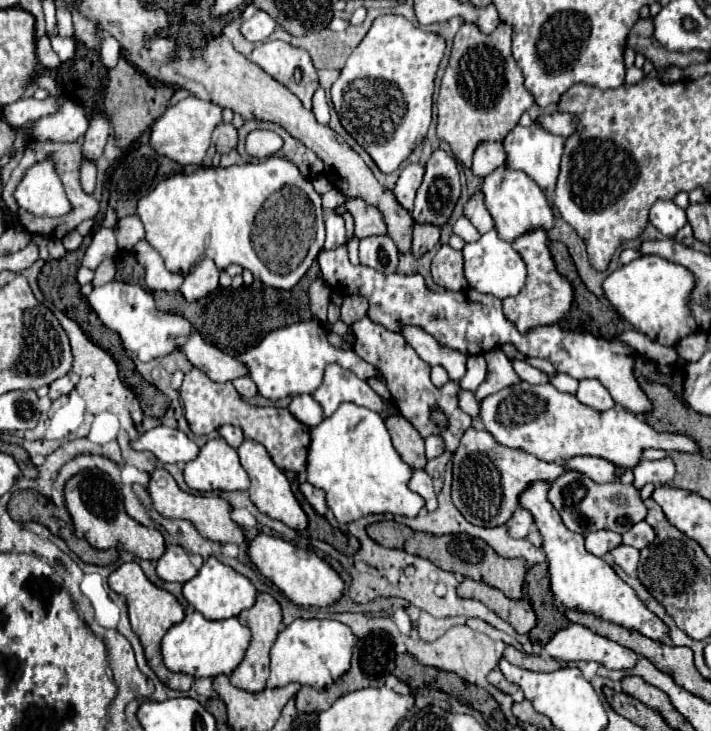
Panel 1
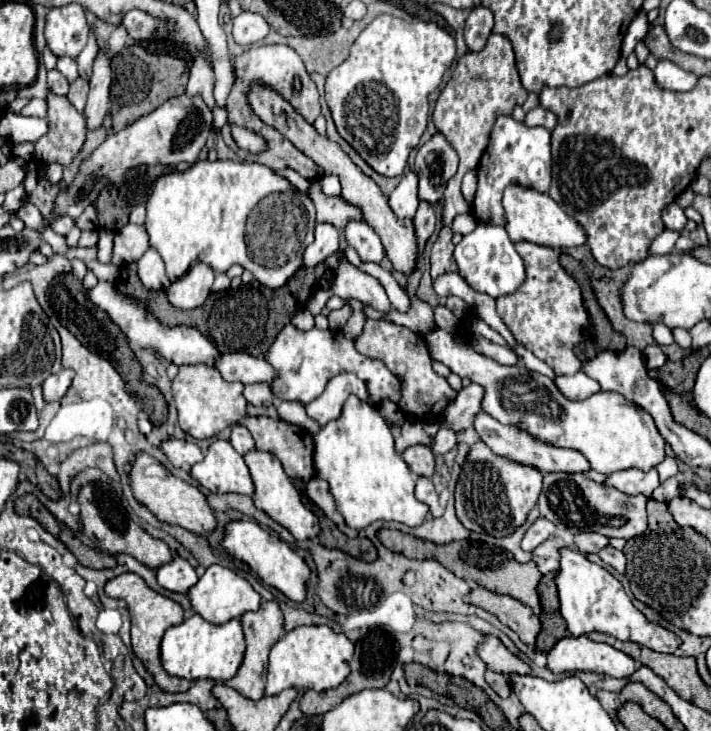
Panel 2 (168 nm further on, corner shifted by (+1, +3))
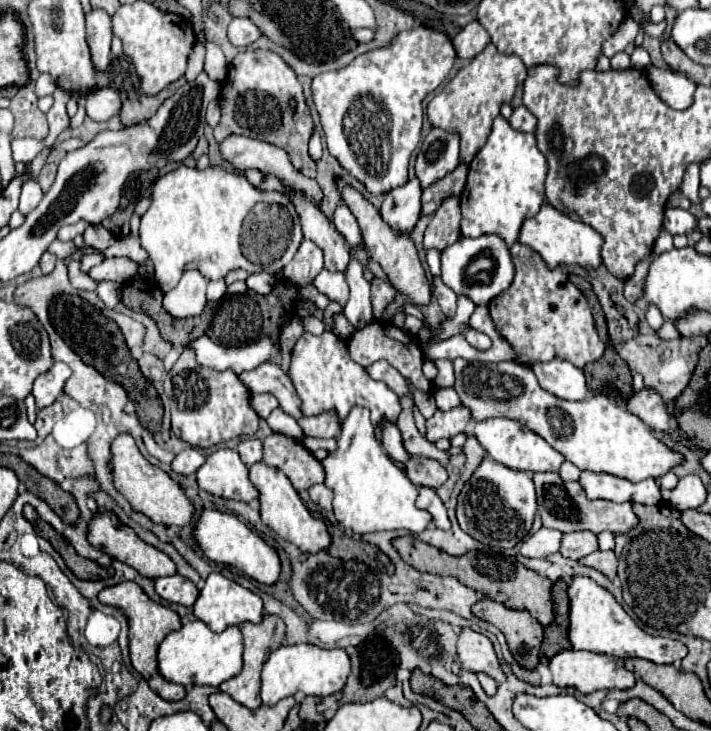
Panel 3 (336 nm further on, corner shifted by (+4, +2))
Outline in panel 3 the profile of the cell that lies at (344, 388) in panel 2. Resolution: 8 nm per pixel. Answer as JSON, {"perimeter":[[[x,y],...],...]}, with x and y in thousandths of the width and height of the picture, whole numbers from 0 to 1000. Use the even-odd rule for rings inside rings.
{"perimeter":[[[456,564],[456,566],[444,566],[444,569],[425,569],[419,575],[419,580],[425,583],[430,596],[444,596],[444,599],[467,599],[473,596],[475,588],[475,569],[473,564]]]}

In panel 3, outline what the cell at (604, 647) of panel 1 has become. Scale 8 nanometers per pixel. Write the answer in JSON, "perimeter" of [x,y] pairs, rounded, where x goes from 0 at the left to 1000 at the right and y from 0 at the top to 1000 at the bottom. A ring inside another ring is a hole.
{"perimeter":[[[790,889],[782,897],[774,900],[774,919],[776,919],[776,933],[785,941],[807,938],[821,949],[830,949],[835,944],[861,944],[861,941],[886,941],[895,933],[895,925],[880,917],[875,908],[866,903],[855,900],[852,895],[833,895],[827,889]]]}

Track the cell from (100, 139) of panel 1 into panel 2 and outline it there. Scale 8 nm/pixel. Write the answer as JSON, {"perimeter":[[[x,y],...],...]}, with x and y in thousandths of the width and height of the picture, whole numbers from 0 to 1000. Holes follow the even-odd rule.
{"perimeter":[[[142,64],[131,83],[131,105],[125,111],[125,138],[120,146],[120,163],[125,176],[139,176],[145,160],[153,155],[153,119],[156,119],[156,75],[150,64]]]}

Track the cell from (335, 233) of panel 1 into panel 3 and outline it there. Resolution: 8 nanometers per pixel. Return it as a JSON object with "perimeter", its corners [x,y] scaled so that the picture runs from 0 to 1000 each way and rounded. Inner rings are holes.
{"perimeter":[[[425,328],[416,350],[397,372],[402,383],[408,383],[411,389],[430,391],[430,389],[439,389],[442,378],[453,367],[456,367],[456,345],[439,328]]]}

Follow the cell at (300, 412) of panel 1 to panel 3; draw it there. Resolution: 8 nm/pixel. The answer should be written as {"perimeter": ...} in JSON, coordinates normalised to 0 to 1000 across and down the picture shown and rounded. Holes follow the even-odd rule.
{"perimeter":[[[388,558],[383,561],[383,566],[377,569],[377,580],[385,591],[394,591],[394,594],[402,594],[408,599],[416,599],[416,602],[425,602],[428,599],[428,591],[422,588],[416,572],[411,572],[408,566],[402,566],[397,558]]]}

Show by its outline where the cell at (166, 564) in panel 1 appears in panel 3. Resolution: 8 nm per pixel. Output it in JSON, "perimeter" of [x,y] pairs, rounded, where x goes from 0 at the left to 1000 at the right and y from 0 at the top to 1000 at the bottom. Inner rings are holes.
{"perimeter":[[[256,785],[219,791],[219,810],[236,824],[250,824],[259,829],[270,829],[278,815],[276,799],[264,791],[259,791]]]}

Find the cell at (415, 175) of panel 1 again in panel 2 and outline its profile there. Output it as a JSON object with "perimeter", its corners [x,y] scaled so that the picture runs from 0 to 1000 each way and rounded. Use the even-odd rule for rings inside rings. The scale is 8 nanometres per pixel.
{"perimeter":[[[575,234],[567,239],[564,250],[547,269],[547,283],[561,300],[581,300],[589,280],[586,269],[586,237]]]}

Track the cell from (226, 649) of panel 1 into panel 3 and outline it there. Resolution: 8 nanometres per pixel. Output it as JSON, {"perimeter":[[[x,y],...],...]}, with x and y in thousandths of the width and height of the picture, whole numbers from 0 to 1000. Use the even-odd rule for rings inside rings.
{"perimeter":[[[273,848],[259,854],[250,865],[239,865],[222,886],[225,922],[256,938],[309,938],[315,930],[340,917],[340,867],[335,856],[321,856],[315,865],[298,865],[287,851]]]}

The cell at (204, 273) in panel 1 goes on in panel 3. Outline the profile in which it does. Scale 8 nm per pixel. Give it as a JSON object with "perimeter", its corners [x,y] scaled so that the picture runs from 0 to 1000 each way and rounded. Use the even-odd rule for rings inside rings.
{"perimeter":[[[262,369],[250,391],[231,402],[231,421],[245,435],[278,432],[290,419],[293,383],[278,369]]]}

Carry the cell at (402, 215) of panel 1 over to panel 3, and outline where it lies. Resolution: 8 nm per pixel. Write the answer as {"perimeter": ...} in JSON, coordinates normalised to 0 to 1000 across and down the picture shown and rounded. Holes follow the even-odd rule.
{"perimeter":[[[473,244],[475,249],[475,260],[481,265],[481,274],[489,279],[489,285],[495,287],[495,293],[501,295],[504,306],[506,306],[506,315],[509,315],[509,323],[512,323],[512,334],[515,334],[515,342],[520,347],[520,353],[526,358],[532,358],[537,364],[537,369],[543,372],[549,389],[571,402],[582,416],[602,416],[605,410],[605,391],[602,391],[602,383],[596,378],[596,367],[591,361],[591,353],[588,353],[588,345],[585,345],[585,337],[577,326],[577,320],[563,320],[557,315],[551,315],[537,298],[534,298],[534,287],[520,279],[506,260],[501,260],[498,254],[487,252],[481,244]]]}

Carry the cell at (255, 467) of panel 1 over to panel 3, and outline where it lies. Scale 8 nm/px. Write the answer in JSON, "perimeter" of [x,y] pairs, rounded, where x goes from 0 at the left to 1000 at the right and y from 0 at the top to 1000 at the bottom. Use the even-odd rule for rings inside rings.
{"perimeter":[[[360,632],[352,637],[352,659],[366,673],[366,706],[377,722],[383,722],[399,739],[416,744],[425,755],[442,758],[442,755],[461,750],[464,731],[459,725],[459,717],[453,711],[442,711],[442,706],[433,700],[433,695],[428,692],[425,681],[411,668],[411,662],[399,646],[388,643],[385,637],[377,637],[371,632]]]}

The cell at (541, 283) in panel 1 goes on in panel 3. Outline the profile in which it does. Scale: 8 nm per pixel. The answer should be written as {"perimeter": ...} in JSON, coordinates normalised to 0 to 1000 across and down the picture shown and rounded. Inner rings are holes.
{"perimeter":[[[731,331],[720,334],[717,347],[726,364],[723,386],[686,416],[700,454],[723,473],[734,492],[768,495],[788,490],[816,503],[824,495],[841,492],[850,482],[850,468],[838,457],[824,408],[805,386],[799,386],[799,372],[790,364],[765,364],[759,347]]]}

